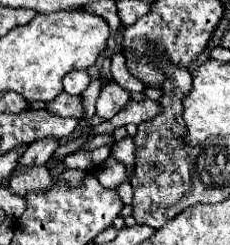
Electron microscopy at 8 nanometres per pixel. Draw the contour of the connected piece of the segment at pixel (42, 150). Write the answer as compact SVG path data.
M44 137L42 141L34 141L34 145L28 145L26 153L22 155L20 165L44 165L48 163L56 147L58 147L58 141L50 141L50 137Z

